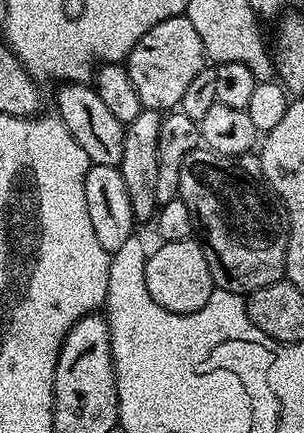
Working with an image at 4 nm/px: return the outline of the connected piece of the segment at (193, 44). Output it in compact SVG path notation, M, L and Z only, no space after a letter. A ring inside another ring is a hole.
M185 16L169 18L156 24L156 28L144 32L144 36L140 36L124 59L132 88L136 88L136 96L140 96L143 107L159 112L173 111L181 103L188 84L192 84L192 79L204 69L207 62L200 35Z

